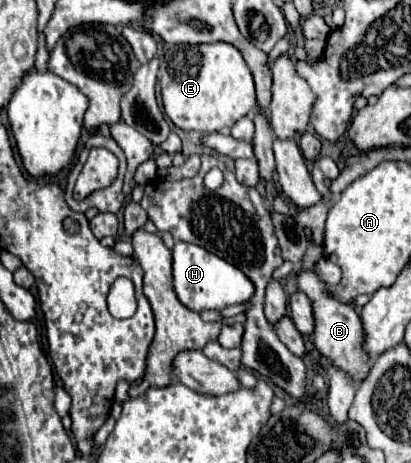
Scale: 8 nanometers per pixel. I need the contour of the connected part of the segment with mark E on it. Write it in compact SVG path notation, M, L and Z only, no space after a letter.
M228 43L168 45L160 65L160 87L166 115L184 131L226 131L256 107L252 73L240 51Z

